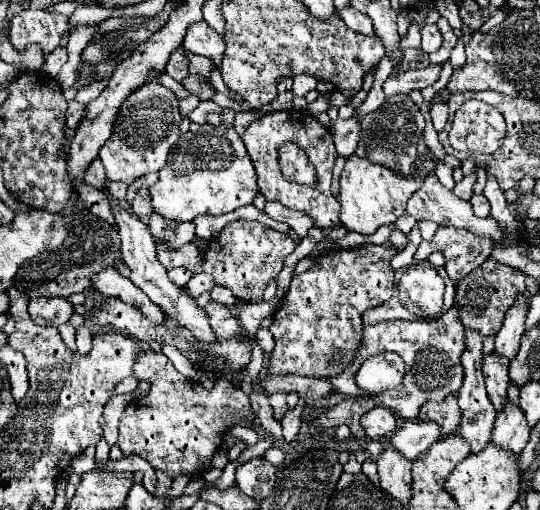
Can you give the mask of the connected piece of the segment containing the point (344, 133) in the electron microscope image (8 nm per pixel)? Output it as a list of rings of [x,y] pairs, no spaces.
[[[338,118],[336,122],[330,124],[330,132],[334,136],[334,144],[336,144],[336,150],[340,156],[348,158],[350,154],[354,154],[354,150],[358,146],[358,134],[362,134],[360,120]]]

